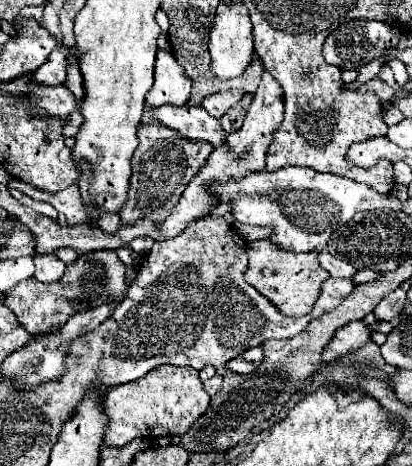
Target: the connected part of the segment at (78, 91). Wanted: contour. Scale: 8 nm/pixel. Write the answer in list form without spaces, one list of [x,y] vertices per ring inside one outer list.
[[[67,59],[67,79],[65,79],[65,87],[75,95],[77,101],[81,101],[83,97],[83,79],[81,79],[81,71],[75,59]]]

